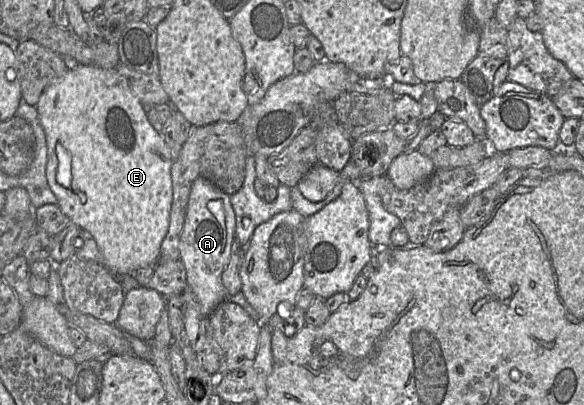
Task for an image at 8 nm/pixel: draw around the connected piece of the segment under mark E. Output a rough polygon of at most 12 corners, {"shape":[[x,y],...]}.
{"shape":[[77,65],[36,105],[46,177],[103,265],[156,264],[163,135],[116,68]]}

